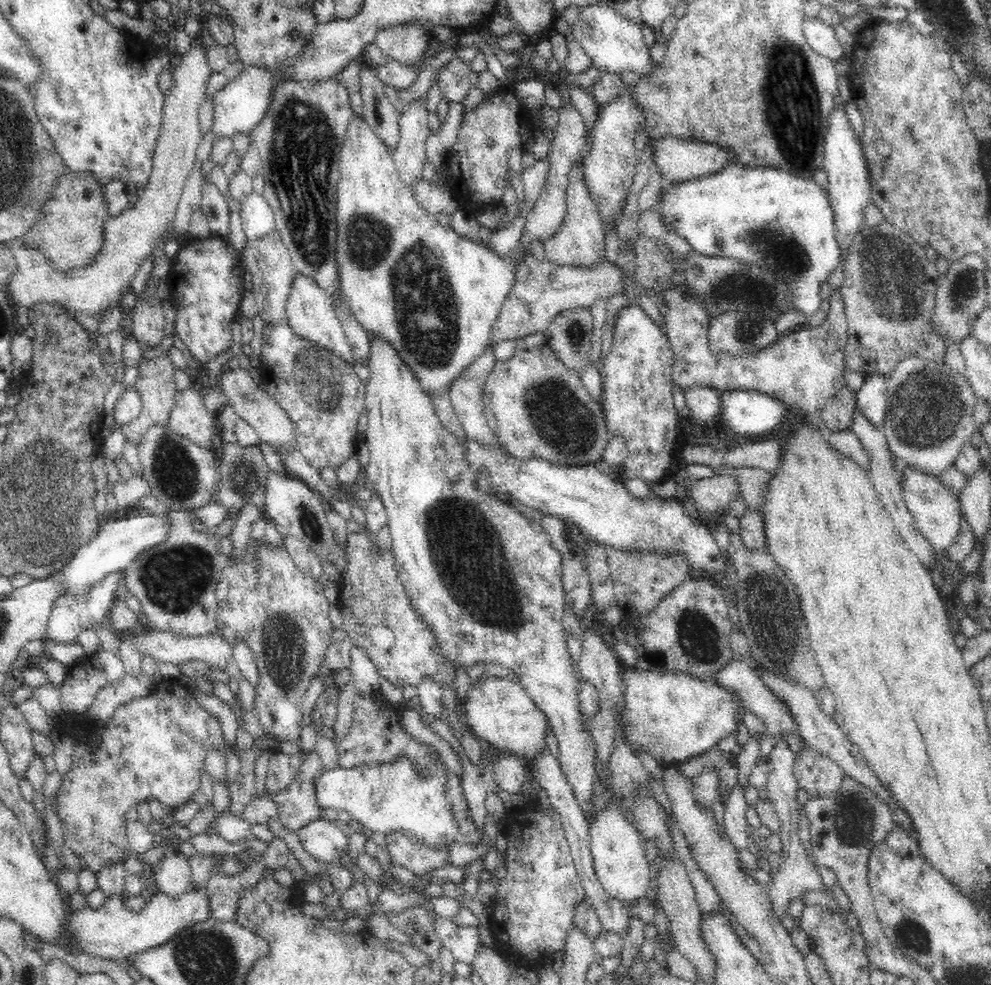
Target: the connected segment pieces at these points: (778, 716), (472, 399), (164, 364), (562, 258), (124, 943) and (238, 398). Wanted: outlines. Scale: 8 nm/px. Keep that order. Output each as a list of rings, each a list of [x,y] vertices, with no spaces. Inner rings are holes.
[[[731,660],[712,678],[741,695],[746,710],[764,719],[770,737],[796,733],[788,707],[762,685],[760,678],[751,670],[750,661]]]
[[[487,346],[475,362],[456,374],[456,378],[448,386],[447,394],[465,434],[470,439],[478,439],[483,444],[496,442],[502,446],[489,428],[483,408],[485,383],[496,363],[492,350],[492,347]]]
[[[158,350],[151,355],[151,358],[147,358],[147,354],[145,354],[138,364],[138,381],[135,390],[138,392],[140,402],[142,402],[142,411],[138,418],[130,424],[124,425],[124,430],[122,430],[126,440],[136,445],[141,442],[145,433],[153,425],[169,423],[171,408],[174,405],[175,393],[177,392],[174,382],[174,372],[176,372],[177,367],[172,364],[168,355]]]
[[[580,152],[576,162],[570,166],[568,184],[566,184],[567,213],[561,229],[545,243],[545,258],[554,265],[570,265],[590,268],[598,264],[599,256],[605,250],[605,236],[601,214],[596,201],[592,199],[589,186],[585,181],[585,152]]]
[[[192,886],[180,897],[170,897],[164,892],[158,892],[138,913],[127,910],[121,898],[110,898],[101,908],[93,909],[88,906],[74,911],[65,924],[66,928],[77,936],[82,951],[124,963],[130,955],[164,946],[187,927],[204,922],[208,918],[212,918],[208,886]]]
[[[225,366],[218,376],[219,383],[226,399],[230,401],[230,406],[234,409],[239,418],[246,420],[246,423],[256,431],[261,442],[266,442],[273,450],[278,452],[288,443],[295,440],[294,428],[287,418],[287,415],[279,409],[278,402],[274,401],[260,390],[260,384],[256,383],[249,373],[249,369],[239,368],[231,370]]]

